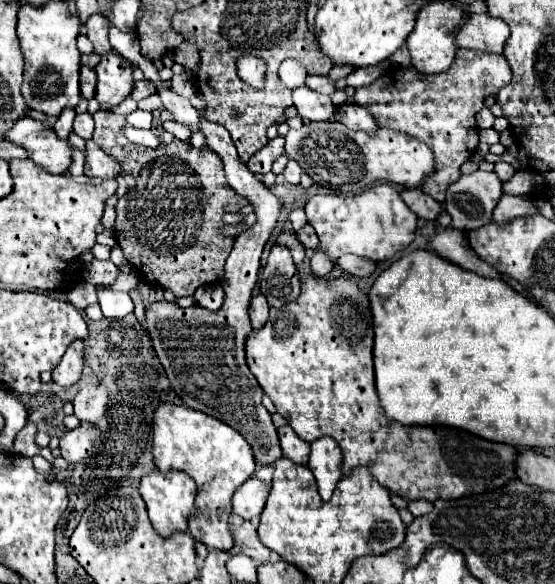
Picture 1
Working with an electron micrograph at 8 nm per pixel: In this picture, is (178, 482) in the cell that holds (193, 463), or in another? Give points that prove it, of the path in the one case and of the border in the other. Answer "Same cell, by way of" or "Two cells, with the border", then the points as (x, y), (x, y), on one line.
Two cells, with the border (156, 469), (160, 470), (160, 472), (184, 472), (196, 483), (198, 491), (196, 504), (199, 515), (189, 521), (189, 531)

